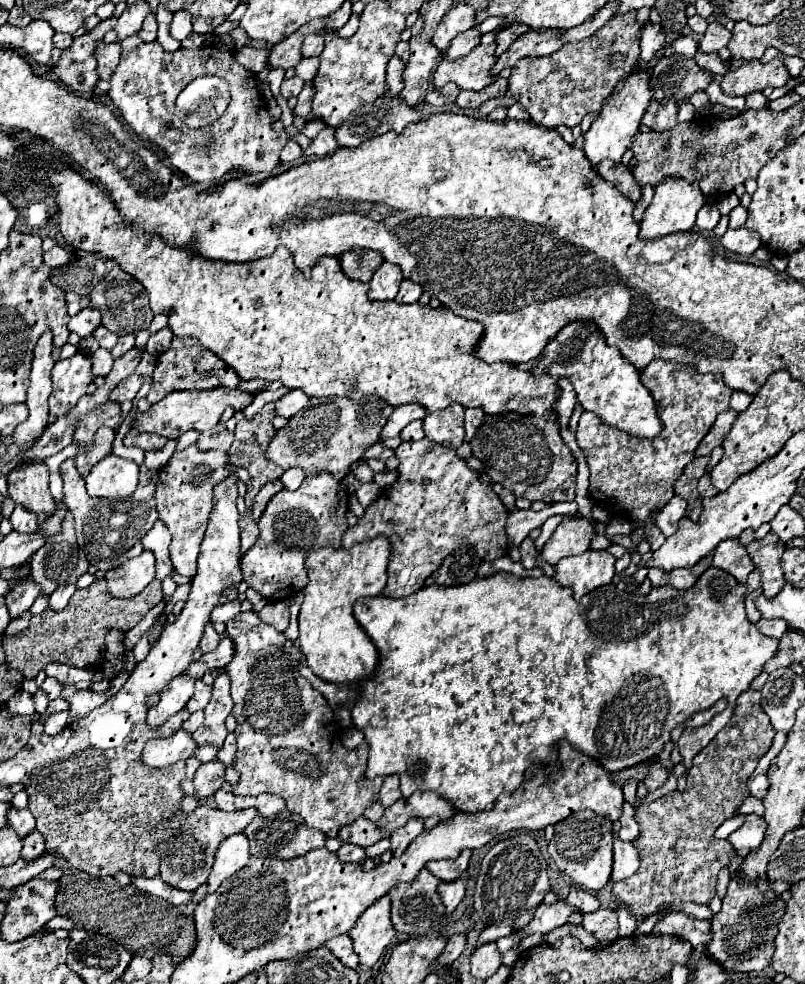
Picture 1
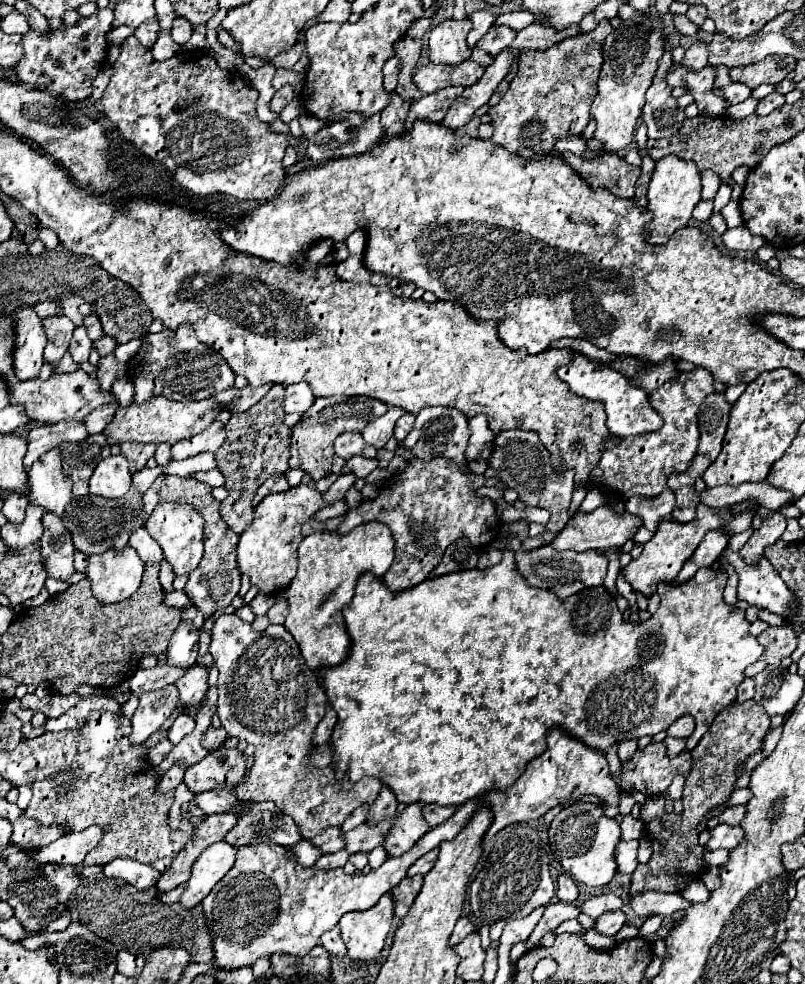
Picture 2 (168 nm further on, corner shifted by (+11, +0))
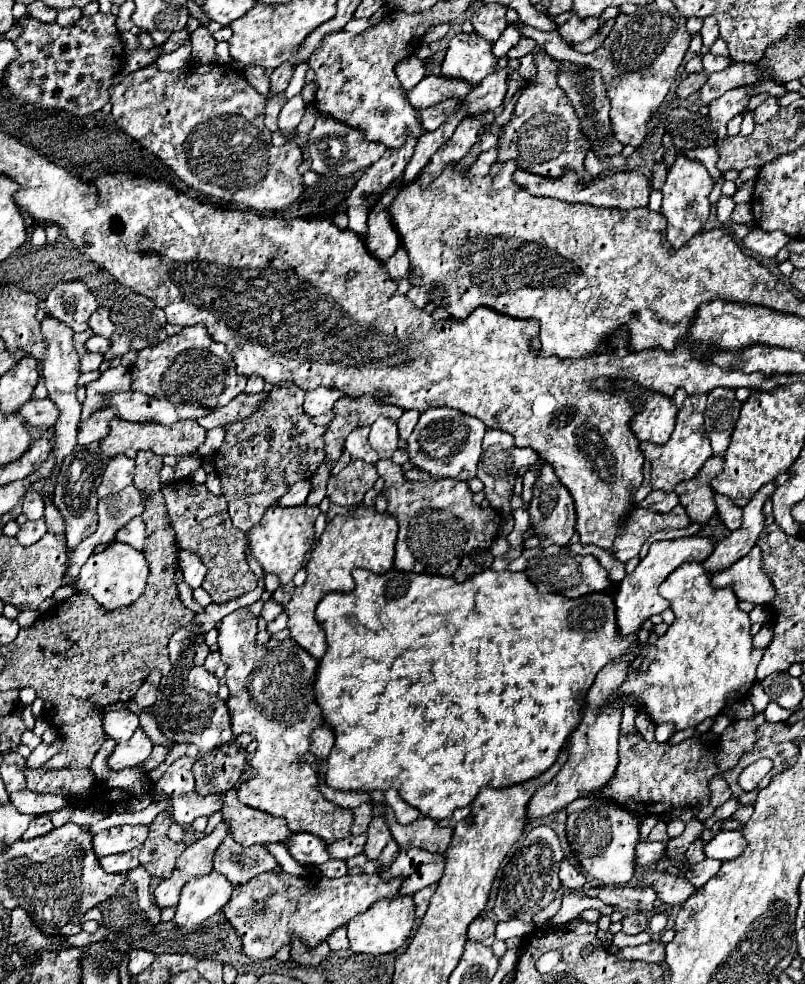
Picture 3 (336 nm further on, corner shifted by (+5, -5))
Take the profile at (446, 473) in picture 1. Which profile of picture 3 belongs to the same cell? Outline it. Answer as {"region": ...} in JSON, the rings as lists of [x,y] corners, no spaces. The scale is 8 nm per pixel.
{"region":[[[441,478],[441,480],[405,480],[403,484],[391,486],[383,490],[387,498],[387,514],[393,514],[399,524],[397,536],[397,554],[395,568],[401,572],[417,572],[417,574],[441,574],[453,576],[457,570],[461,556],[473,548],[489,548],[499,534],[501,514],[495,508],[481,508],[473,504],[473,492],[467,482]]]}

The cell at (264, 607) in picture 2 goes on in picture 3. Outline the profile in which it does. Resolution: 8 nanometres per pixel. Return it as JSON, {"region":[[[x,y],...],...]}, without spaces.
{"region":[[[267,600],[267,602],[263,604],[261,616],[263,616],[267,622],[271,622],[271,620],[275,620],[281,612],[283,612],[283,604],[279,604],[279,602],[275,602],[275,600]]]}

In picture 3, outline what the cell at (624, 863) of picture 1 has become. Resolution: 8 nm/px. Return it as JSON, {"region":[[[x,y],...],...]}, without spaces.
{"region":[[[649,840],[639,842],[635,846],[635,866],[639,866],[639,868],[651,866],[663,856],[663,852],[665,852],[665,846],[659,842],[649,842]]]}

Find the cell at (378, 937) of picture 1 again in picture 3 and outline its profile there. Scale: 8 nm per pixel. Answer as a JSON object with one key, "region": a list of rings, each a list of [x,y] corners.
{"region":[[[397,896],[393,900],[379,900],[367,912],[357,914],[347,924],[347,936],[351,950],[357,954],[387,954],[397,950],[409,938],[411,926],[415,922],[415,904],[409,896]]]}

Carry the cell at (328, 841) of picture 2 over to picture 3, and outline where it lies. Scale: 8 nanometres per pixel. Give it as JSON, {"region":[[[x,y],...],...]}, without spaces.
{"region":[[[291,834],[285,842],[285,846],[289,848],[289,852],[293,854],[293,858],[299,864],[307,864],[307,866],[319,866],[323,862],[327,862],[331,856],[327,852],[327,844],[323,844],[323,840],[319,840],[317,836],[311,834]]]}

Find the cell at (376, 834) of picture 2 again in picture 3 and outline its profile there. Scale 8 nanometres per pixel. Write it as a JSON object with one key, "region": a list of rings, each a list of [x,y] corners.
{"region":[[[349,834],[345,840],[339,840],[339,842],[329,844],[331,858],[337,858],[337,860],[349,860],[349,858],[353,858],[353,856],[357,856],[357,854],[363,852],[365,842],[367,842],[367,836],[365,836],[365,834],[359,834],[359,836]]]}

